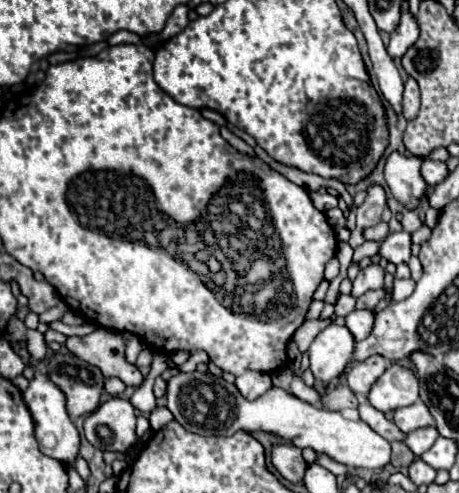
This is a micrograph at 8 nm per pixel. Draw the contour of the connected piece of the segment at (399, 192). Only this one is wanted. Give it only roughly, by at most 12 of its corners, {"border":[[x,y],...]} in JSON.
{"border":[[391,153],[385,181],[393,197],[417,209],[427,183],[421,161]]}

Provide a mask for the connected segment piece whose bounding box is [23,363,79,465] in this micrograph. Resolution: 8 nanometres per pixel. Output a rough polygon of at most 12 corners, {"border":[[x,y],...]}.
{"border":[[43,373],[23,391],[39,451],[71,465],[79,431],[65,393]]}

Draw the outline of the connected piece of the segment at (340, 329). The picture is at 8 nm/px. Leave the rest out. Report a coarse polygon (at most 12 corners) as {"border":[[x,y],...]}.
{"border":[[327,325],[309,347],[311,373],[335,381],[355,341],[345,325]]}

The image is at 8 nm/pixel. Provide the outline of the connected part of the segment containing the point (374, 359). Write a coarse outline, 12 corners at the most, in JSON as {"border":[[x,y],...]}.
{"border":[[381,355],[357,361],[347,373],[353,393],[367,389],[389,367]]}

